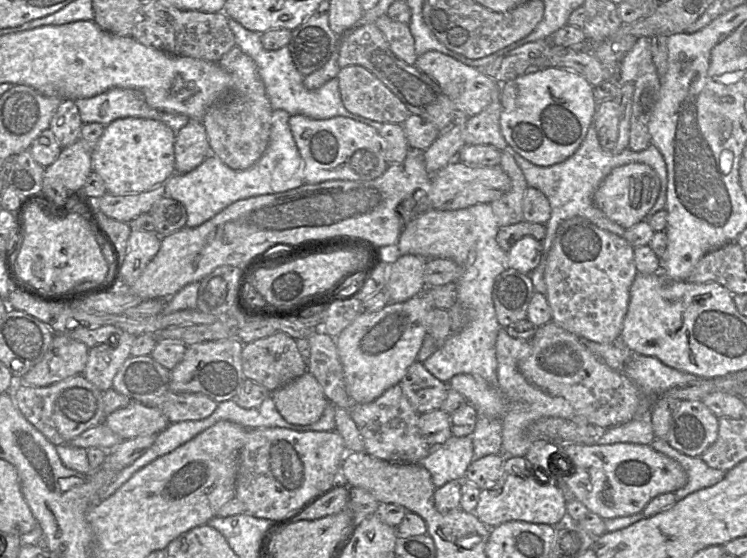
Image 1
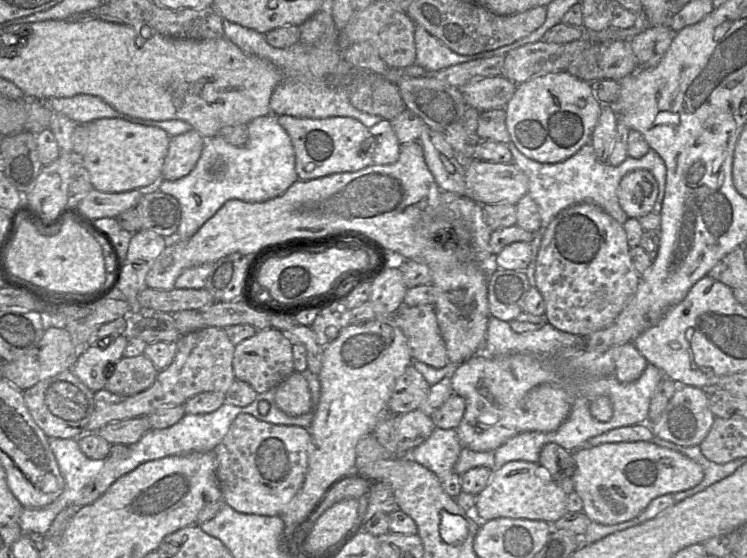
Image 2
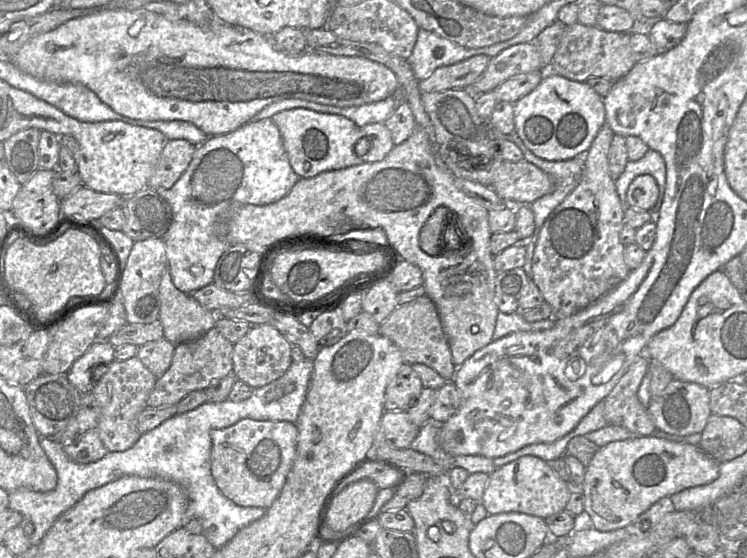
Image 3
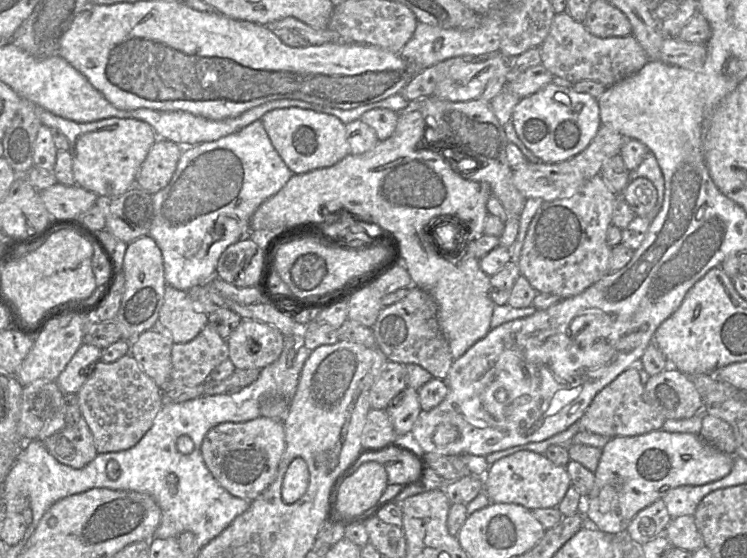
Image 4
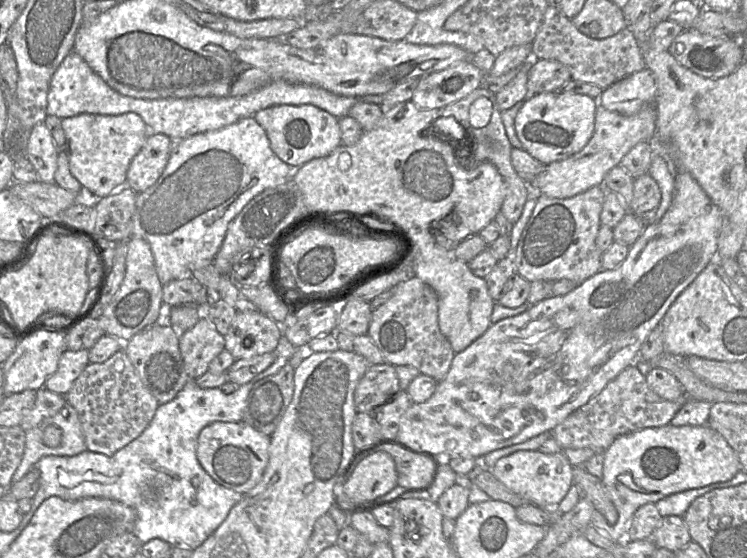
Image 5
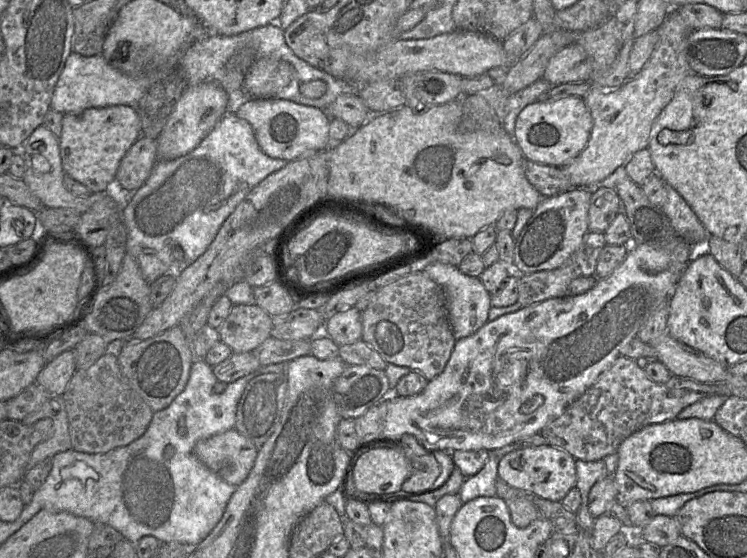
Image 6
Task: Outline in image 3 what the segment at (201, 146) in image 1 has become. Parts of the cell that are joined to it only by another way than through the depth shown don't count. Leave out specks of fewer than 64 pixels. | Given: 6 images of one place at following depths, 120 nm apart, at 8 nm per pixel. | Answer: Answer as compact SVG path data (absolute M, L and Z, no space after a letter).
M167 140L149 180L149 187L170 189L189 166L196 148L196 145L186 140Z

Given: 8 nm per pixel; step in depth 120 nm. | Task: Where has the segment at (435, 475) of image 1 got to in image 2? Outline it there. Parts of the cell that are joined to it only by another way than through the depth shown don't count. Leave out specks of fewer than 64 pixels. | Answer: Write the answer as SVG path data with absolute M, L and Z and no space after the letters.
M436 427L426 441L410 451L410 458L443 480L454 471L461 450L462 445L455 429Z

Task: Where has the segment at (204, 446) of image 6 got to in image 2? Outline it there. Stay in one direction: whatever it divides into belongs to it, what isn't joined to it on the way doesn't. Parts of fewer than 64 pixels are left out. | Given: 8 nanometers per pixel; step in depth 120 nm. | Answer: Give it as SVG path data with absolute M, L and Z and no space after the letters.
M239 414L213 450L222 499L243 514L281 515L304 483L311 443L308 428L271 424L250 414Z

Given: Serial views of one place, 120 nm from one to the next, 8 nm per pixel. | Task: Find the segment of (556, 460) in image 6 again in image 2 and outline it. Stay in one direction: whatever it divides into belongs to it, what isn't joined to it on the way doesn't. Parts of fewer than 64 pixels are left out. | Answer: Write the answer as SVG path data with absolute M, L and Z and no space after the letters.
M513 460L495 468L487 486L476 495L475 515L480 521L506 517L553 524L567 512L567 494L538 462Z

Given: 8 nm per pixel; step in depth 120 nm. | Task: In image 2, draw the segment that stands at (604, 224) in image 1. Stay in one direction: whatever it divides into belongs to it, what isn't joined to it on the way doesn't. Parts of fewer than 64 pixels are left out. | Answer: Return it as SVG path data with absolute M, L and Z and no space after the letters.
M511 139L508 148L512 153L513 163L527 176L529 183L528 194L539 208L541 216L541 227L539 229L542 230L542 233L537 245L538 250L545 230L553 218L563 209L576 204L584 202L593 203L623 225L628 216L619 204L617 189L621 179L627 173L635 170L648 170L655 177L658 183L658 195L652 212L660 213L662 209L666 186L666 165L659 154L652 149L641 158L628 156L620 165L612 166L607 162L601 162L597 159L591 142L585 144L570 158L558 163L539 163L527 158L516 148Z

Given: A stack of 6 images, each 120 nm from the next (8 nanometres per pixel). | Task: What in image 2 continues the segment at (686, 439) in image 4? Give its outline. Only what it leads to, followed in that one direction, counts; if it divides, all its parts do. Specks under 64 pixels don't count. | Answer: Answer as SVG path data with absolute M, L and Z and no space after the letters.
M651 441L606 442L595 446L583 446L572 452L575 469L572 474L574 491L583 502L583 512L591 522L613 525L637 517L656 497L664 494L690 489L699 484L703 477L703 469L697 462L684 454Z

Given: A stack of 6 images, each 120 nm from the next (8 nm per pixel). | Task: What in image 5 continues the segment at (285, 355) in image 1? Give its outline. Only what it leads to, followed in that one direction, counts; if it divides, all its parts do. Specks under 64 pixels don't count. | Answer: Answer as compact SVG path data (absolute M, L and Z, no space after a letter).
M237 312L224 335L225 349L236 360L248 359L273 352L280 337L280 325L262 312Z

